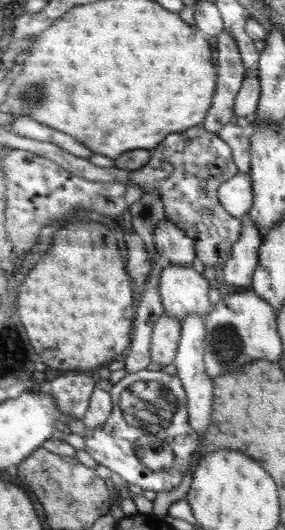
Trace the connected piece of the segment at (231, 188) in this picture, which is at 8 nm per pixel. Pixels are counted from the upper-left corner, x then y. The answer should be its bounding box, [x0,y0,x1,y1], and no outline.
[218,172,253,218]

